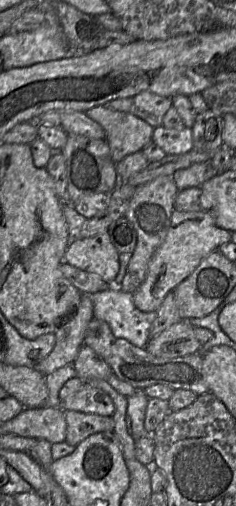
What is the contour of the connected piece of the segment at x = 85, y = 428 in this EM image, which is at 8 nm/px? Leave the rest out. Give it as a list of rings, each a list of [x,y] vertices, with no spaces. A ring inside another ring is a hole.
[[[64,411],[64,415],[67,423],[65,443],[68,445],[77,446],[96,433],[113,433],[115,423],[112,417],[77,411]]]

